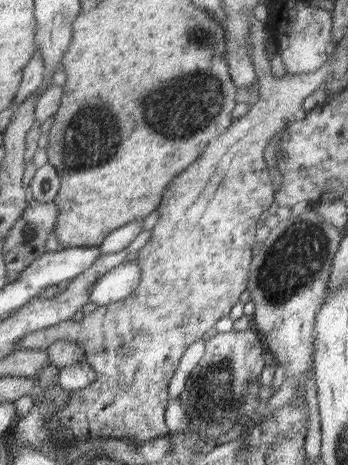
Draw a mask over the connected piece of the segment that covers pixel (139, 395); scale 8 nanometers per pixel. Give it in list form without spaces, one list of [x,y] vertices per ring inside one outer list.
[[[250,16],[250,36],[248,36],[248,47],[250,47],[250,57],[252,57],[252,63],[254,64],[254,71],[256,72],[257,84],[259,86],[258,101],[249,107],[248,112],[244,114],[241,118],[233,119],[230,126],[227,127],[225,132],[222,132],[216,138],[210,140],[210,144],[204,148],[202,156],[198,156],[198,160],[188,166],[184,172],[180,172],[172,182],[170,182],[165,189],[164,195],[162,197],[161,203],[158,207],[158,212],[160,212],[160,217],[158,217],[158,223],[154,225],[154,228],[150,229],[151,237],[146,245],[138,252],[138,258],[133,262],[140,268],[140,283],[138,287],[134,289],[132,294],[128,297],[118,301],[110,303],[106,306],[99,306],[95,308],[93,312],[84,315],[82,320],[76,322],[74,319],[68,319],[67,321],[62,321],[57,325],[36,330],[34,332],[26,333],[18,343],[16,343],[16,348],[20,350],[42,350],[46,349],[53,342],[60,339],[69,339],[75,342],[84,350],[84,357],[88,364],[92,366],[94,372],[96,372],[96,379],[94,382],[90,383],[82,391],[74,390],[69,392],[69,398],[67,402],[60,407],[60,413],[58,413],[58,422],[60,422],[60,434],[62,434],[62,442],[68,446],[70,442],[78,442],[78,440],[90,440],[90,438],[120,438],[125,440],[132,440],[132,442],[148,442],[154,438],[161,436],[166,436],[169,434],[168,427],[165,422],[165,410],[166,406],[170,401],[168,395],[168,384],[170,384],[170,378],[174,376],[176,368],[180,362],[180,358],[184,354],[185,350],[194,342],[204,338],[204,334],[214,327],[216,322],[220,318],[228,317],[232,307],[239,301],[240,294],[247,289],[248,286],[248,270],[253,260],[254,249],[257,247],[255,232],[260,218],[260,214],[265,210],[268,210],[270,204],[275,200],[274,186],[272,185],[272,178],[270,175],[270,170],[266,165],[266,160],[264,160],[264,153],[266,147],[272,142],[272,139],[278,132],[280,132],[284,125],[289,124],[294,119],[296,119],[302,113],[302,104],[307,96],[310,96],[314,90],[318,88],[323,88],[324,84],[329,82],[330,72],[332,72],[332,67],[330,67],[330,58],[313,73],[306,74],[290,74],[284,75],[284,77],[274,77],[271,72],[271,64],[267,59],[266,42],[271,37],[271,32],[267,23],[260,21],[254,16]]]

